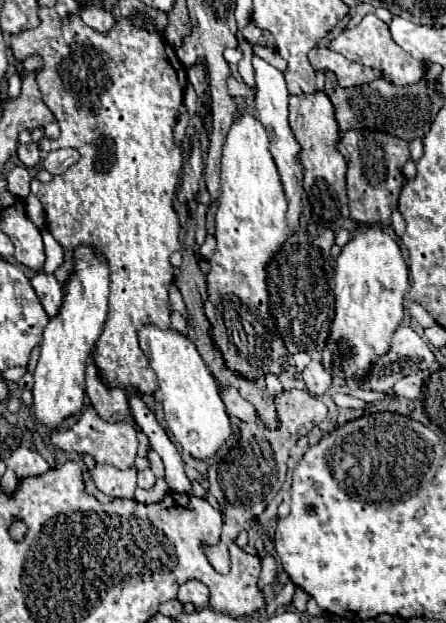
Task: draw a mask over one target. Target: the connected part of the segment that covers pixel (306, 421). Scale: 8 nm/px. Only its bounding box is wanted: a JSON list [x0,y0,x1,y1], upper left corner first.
[208,389,326,573]

